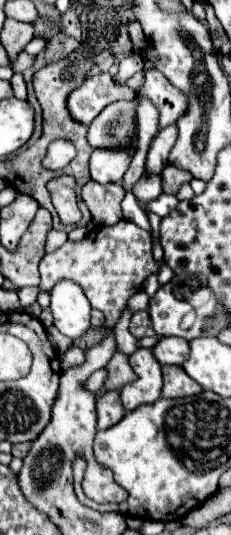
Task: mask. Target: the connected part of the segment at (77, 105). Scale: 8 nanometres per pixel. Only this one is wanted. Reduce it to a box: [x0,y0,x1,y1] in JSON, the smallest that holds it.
[68,73,134,123]

